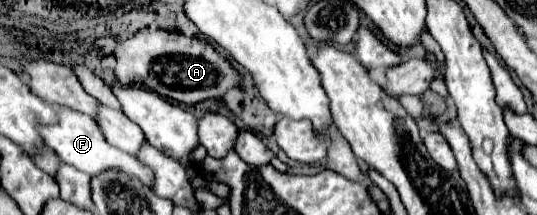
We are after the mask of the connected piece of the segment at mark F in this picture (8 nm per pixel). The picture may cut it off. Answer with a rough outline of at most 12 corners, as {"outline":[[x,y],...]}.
{"outline":[[63,109],[41,127],[63,163],[91,177],[115,169],[153,189],[153,171],[109,145],[87,115]]}

